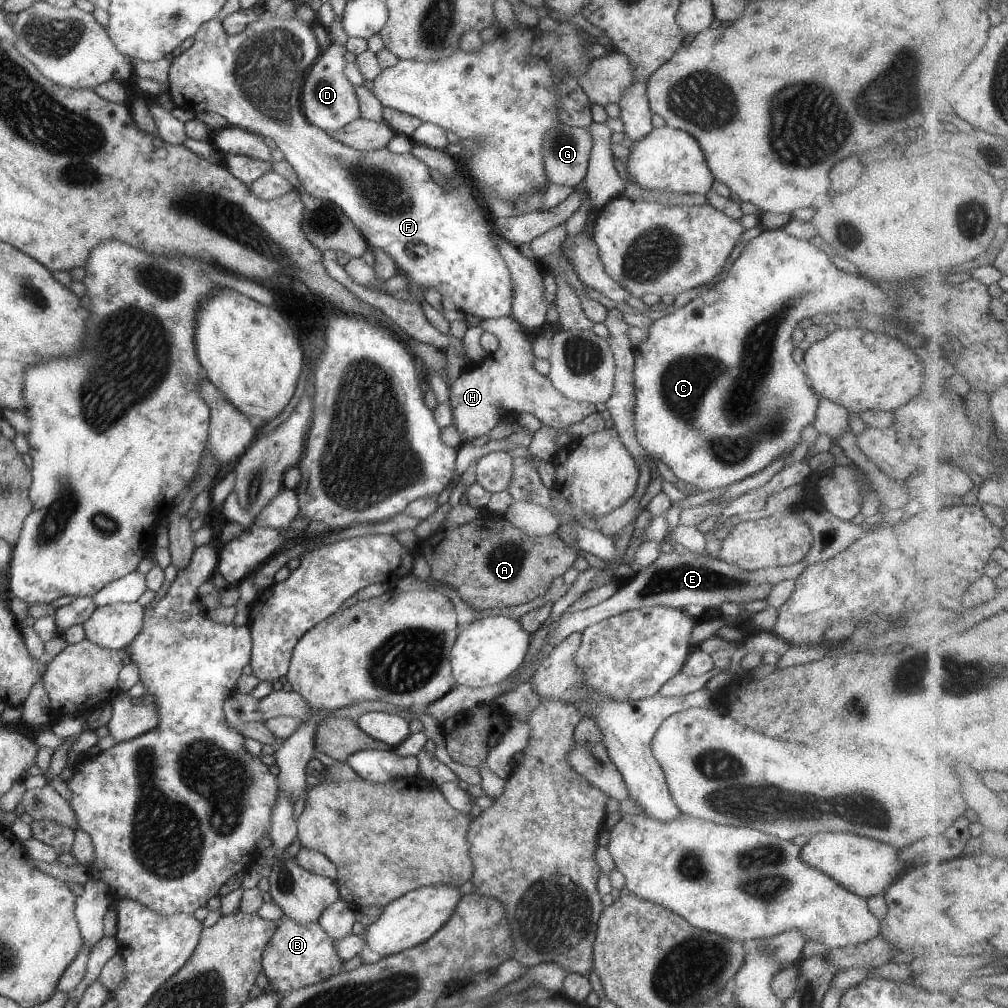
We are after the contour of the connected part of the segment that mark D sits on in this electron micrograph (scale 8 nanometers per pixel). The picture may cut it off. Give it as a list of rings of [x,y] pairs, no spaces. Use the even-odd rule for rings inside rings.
[[[332,43],[326,51],[322,52],[316,61],[308,68],[301,89],[301,108],[306,120],[313,126],[319,127],[326,133],[334,133],[354,120],[361,118],[359,99],[354,87],[344,75],[346,62],[345,46]]]

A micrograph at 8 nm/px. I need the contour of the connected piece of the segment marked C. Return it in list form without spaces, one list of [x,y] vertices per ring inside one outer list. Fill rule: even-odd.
[[[766,229],[756,238],[740,245],[733,257],[728,276],[704,290],[702,294],[694,297],[688,304],[678,308],[650,326],[648,338],[634,347],[634,430],[638,444],[646,450],[648,455],[653,455],[660,462],[664,462],[678,479],[691,484],[701,491],[726,488],[735,482],[742,482],[744,478],[762,472],[770,466],[778,456],[789,454],[802,442],[801,432],[808,424],[813,425],[816,420],[819,396],[806,384],[806,375],[803,367],[792,358],[792,353],[797,346],[792,342],[794,329],[804,318],[812,318],[820,313],[846,314],[850,311],[866,311],[881,314],[884,311],[884,294],[882,286],[872,278],[866,278],[858,273],[853,273],[850,266],[849,273],[845,273],[834,266],[823,250],[812,245],[807,240],[794,238],[784,232],[784,229]]]

